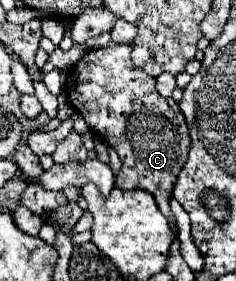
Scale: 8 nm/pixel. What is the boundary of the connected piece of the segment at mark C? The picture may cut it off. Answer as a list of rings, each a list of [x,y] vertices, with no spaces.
[[[110,41],[106,47],[88,51],[68,69],[66,91],[72,107],[84,117],[90,131],[100,135],[120,157],[122,169],[116,177],[118,189],[142,189],[154,195],[156,205],[168,221],[174,219],[168,199],[174,181],[188,157],[190,137],[178,103],[172,97],[162,97],[154,89],[154,79],[134,67],[130,43]]]

